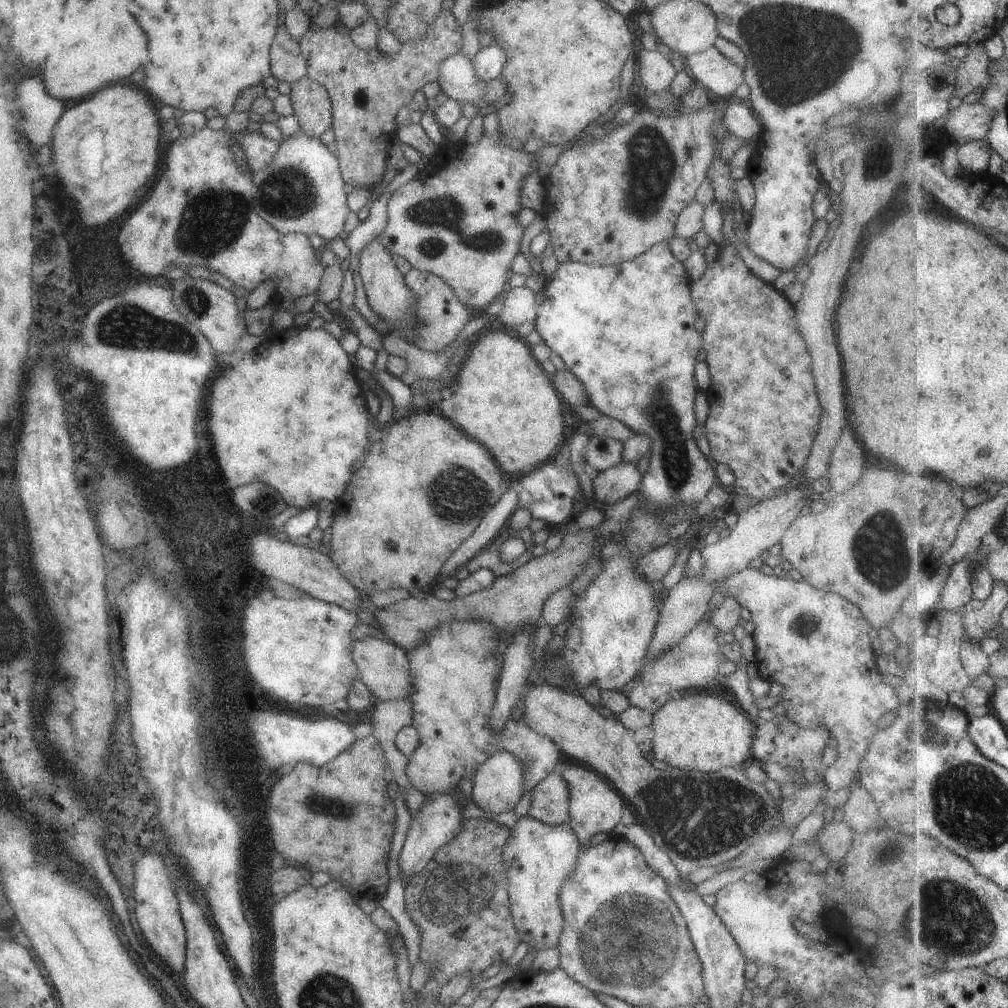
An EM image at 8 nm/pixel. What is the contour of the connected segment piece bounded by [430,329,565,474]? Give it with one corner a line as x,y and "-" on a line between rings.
494,329
472,342
452,381
457,388
447,399
432,398
432,406
437,406
441,415
467,436
481,442
497,460
501,473
527,473
546,459
557,457
557,450
565,440
561,402
545,371
530,354
531,350
519,338
509,336
507,330
501,332

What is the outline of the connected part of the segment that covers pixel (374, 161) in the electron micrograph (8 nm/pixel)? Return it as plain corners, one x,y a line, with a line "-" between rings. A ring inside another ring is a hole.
439,10
439,14
429,24
423,40
399,42
399,51
391,55
383,54
376,49
366,51
358,48
351,42
349,31
346,27
336,30
334,25
330,28
316,28
315,30
307,28
298,44
301,56
305,58
306,77
325,88
332,107
330,128
333,129
335,135
332,148
336,155
341,181
344,182
347,190
377,188
377,184
383,185
381,164
384,164
383,174
385,174
386,152
389,150
389,145
393,144
394,132
397,130
395,125
397,110
412,100
412,95
416,90
421,90
427,83
437,80
437,64
441,64
445,58
460,52
461,30
450,11

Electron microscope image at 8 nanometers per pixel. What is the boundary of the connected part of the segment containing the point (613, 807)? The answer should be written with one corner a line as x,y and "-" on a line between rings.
558,764
556,772
567,782
569,788
569,822
570,830
575,834
580,845
590,844
589,840
595,834
611,834
613,828
620,823
621,810
623,804
618,794
611,790
601,778
597,778
593,771
584,770
579,766
571,766
571,764

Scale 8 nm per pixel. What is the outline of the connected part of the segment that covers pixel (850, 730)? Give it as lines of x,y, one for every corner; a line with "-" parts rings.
745,568
713,584
713,593
721,592
733,598
741,607
747,608
755,624
752,635
755,644
753,661
757,674
769,683
776,682
783,687
778,704
783,707
784,718
797,726
814,728
823,726
837,743
836,760
823,766
821,778
826,789
837,792
856,781
859,762
869,740
877,732
877,720
885,713
894,711
902,703
905,692
901,685
883,683
874,662
875,653
870,648
868,623
861,617
855,604
847,602
837,594
813,588
807,582
784,577
765,576
754,568

